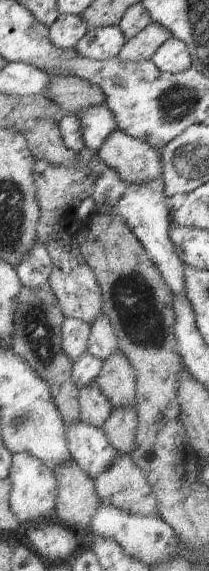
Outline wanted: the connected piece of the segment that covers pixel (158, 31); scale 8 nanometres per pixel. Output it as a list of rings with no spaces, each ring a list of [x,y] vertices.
[[[151,23],[133,39],[126,41],[119,52],[121,61],[145,61],[151,59],[157,50],[172,39],[172,34],[161,24]]]

